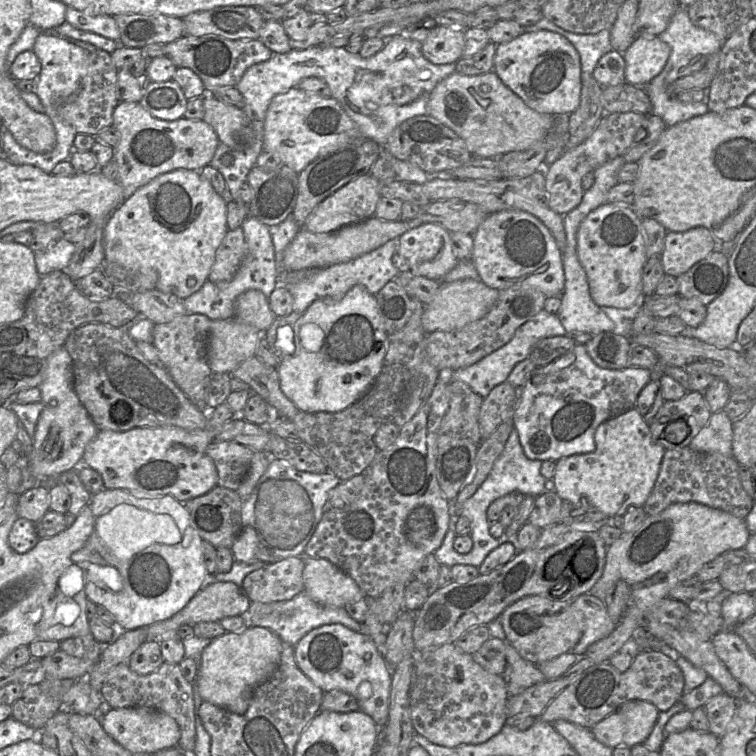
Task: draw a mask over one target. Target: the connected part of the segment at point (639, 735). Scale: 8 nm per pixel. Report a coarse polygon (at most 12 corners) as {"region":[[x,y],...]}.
{"region":[[631,700],[591,731],[615,748],[643,744],[659,710]]}

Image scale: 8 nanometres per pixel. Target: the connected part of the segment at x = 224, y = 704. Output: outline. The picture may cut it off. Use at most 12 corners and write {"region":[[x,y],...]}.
{"region":[[246,627],[213,639],[202,700],[244,714],[276,671],[281,638]]}

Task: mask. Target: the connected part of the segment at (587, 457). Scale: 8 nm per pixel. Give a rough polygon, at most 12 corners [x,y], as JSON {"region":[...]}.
{"region":[[636,407],[591,453],[556,462],[555,492],[609,517],[643,507],[665,449]]}

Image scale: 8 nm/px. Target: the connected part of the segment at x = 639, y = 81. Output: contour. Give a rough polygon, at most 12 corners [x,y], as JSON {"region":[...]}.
{"region":[[636,37],[623,52],[625,82],[646,87],[671,47]]}

